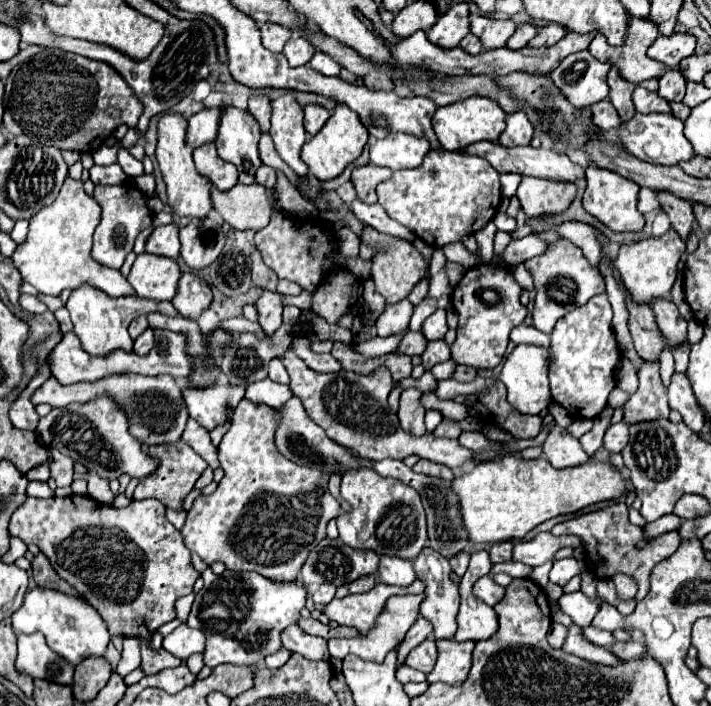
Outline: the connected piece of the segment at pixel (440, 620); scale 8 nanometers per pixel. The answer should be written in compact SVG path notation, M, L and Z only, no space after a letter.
M423 548L419 556L415 556L411 560L413 570L417 574L419 580L423 580L425 584L425 600L421 602L421 614L433 622L433 632L435 638L453 638L455 634L455 616L457 616L457 608L459 608L459 586L451 580L451 566L449 560L445 556L441 556L437 550L433 548Z

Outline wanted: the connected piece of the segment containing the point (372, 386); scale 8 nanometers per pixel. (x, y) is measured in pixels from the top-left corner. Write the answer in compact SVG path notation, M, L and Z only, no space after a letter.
M291 348L285 352L283 364L291 376L289 386L293 394L303 400L303 406L309 412L309 416L327 432L331 440L343 444L353 452L359 452L359 456L367 460L403 460L409 454L417 454L419 458L445 464L455 472L461 472L465 462L473 462L475 452L461 446L457 440L433 438L431 434L415 438L401 430L397 414L391 412L387 406L387 396L393 390L393 378L385 366L377 368L371 374L357 374L347 370L335 374L319 374L307 368L307 364L299 356L295 356Z

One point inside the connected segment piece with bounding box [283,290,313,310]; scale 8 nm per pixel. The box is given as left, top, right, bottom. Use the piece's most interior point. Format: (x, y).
(304, 299)

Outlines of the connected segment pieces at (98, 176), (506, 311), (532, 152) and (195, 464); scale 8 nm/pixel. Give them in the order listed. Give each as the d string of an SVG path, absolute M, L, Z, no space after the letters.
M118 163L111 166L93 166L91 168L91 180L93 184L119 185L127 182L127 175Z
M477 264L467 270L463 280L455 286L451 302L459 314L457 340L451 346L451 356L459 364L467 364L473 368L495 368L505 356L509 344L509 332L519 326L527 316L527 306L521 304L521 286L515 282L509 268L499 268L499 272L491 272L491 268L483 268Z
M477 142L471 144L463 150L459 150L463 154L469 156L481 156L485 158L491 166L495 166L497 172L517 172L517 174L525 174L525 176L539 176L539 178L551 178L551 180L567 180L567 182L577 182L583 178L583 170L579 166L575 166L567 154L555 152L553 148L533 148L533 146L515 146L515 148L505 148L499 142Z
M183 440L179 444L159 444L159 446L149 446L147 448L149 456L155 456L159 460L159 466L155 472L151 472L149 476L145 476L133 494L133 500L145 500L145 498L157 498L163 506L173 508L173 510L183 510L183 500L185 496L191 492L191 488L195 486L195 482L199 480L199 476L203 474L203 470L207 468L207 462L195 454L191 448L187 448L187 444L183 444Z

